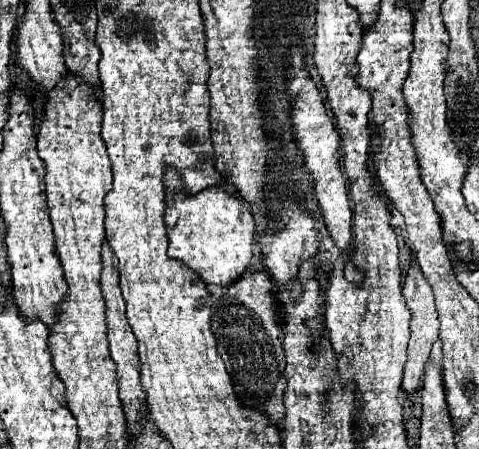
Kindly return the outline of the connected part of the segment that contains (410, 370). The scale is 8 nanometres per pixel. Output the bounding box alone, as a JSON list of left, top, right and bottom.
[402,256,440,392]

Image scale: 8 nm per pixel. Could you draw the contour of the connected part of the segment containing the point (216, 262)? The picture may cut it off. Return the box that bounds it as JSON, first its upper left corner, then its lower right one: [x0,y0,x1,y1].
[162,168,256,286]

